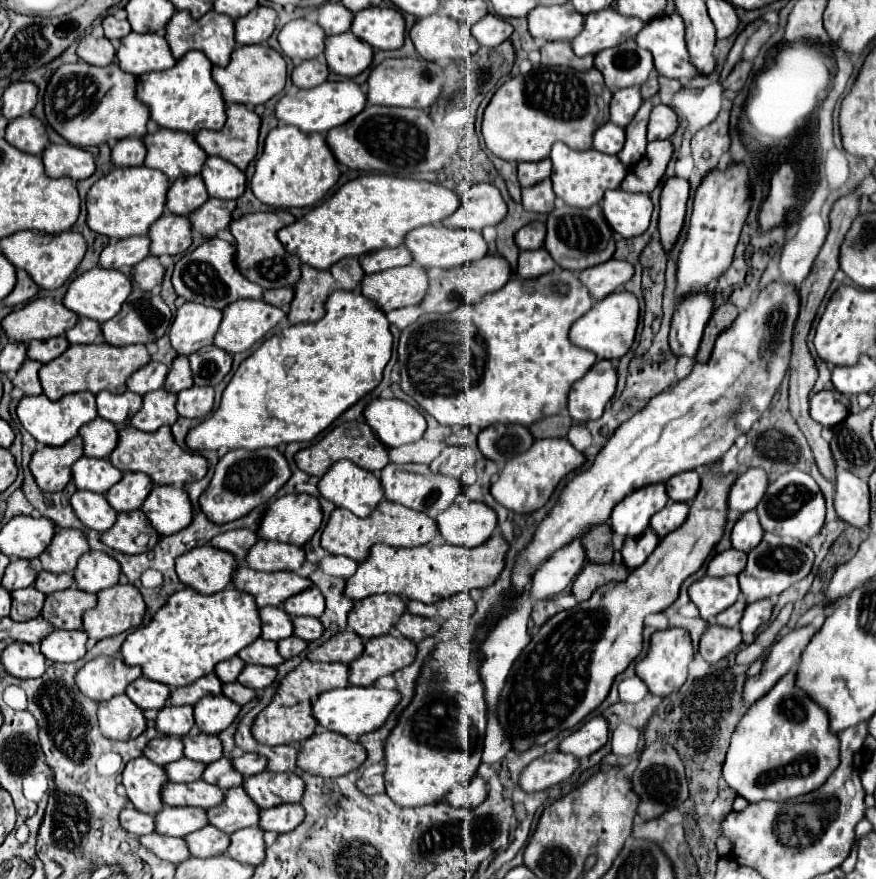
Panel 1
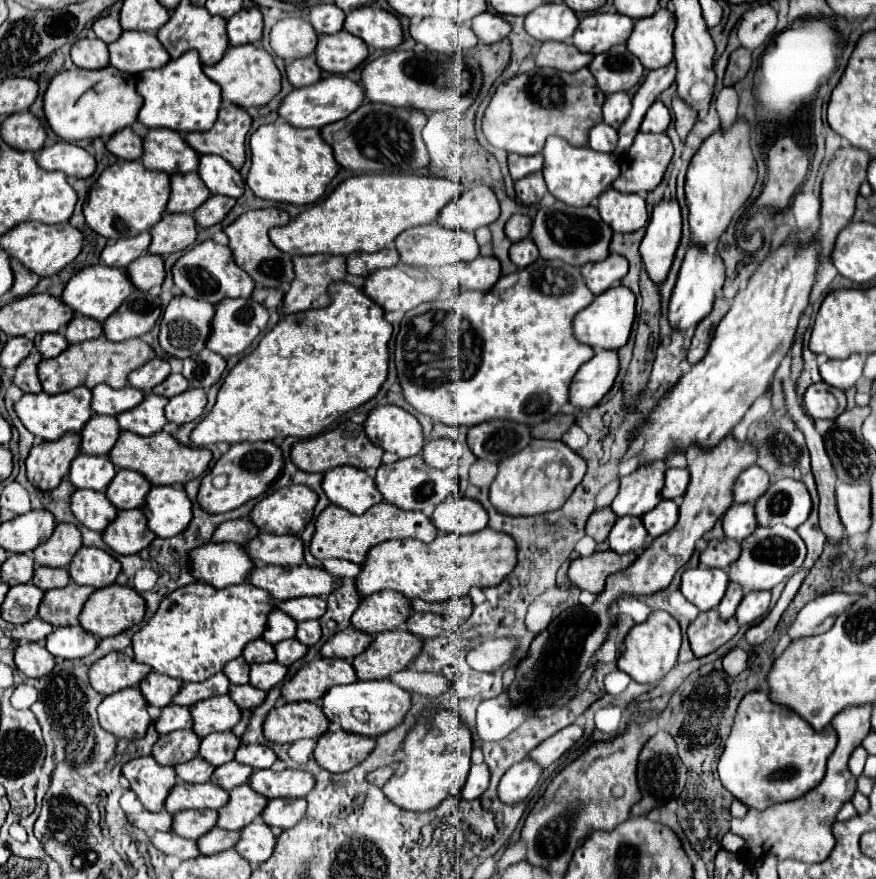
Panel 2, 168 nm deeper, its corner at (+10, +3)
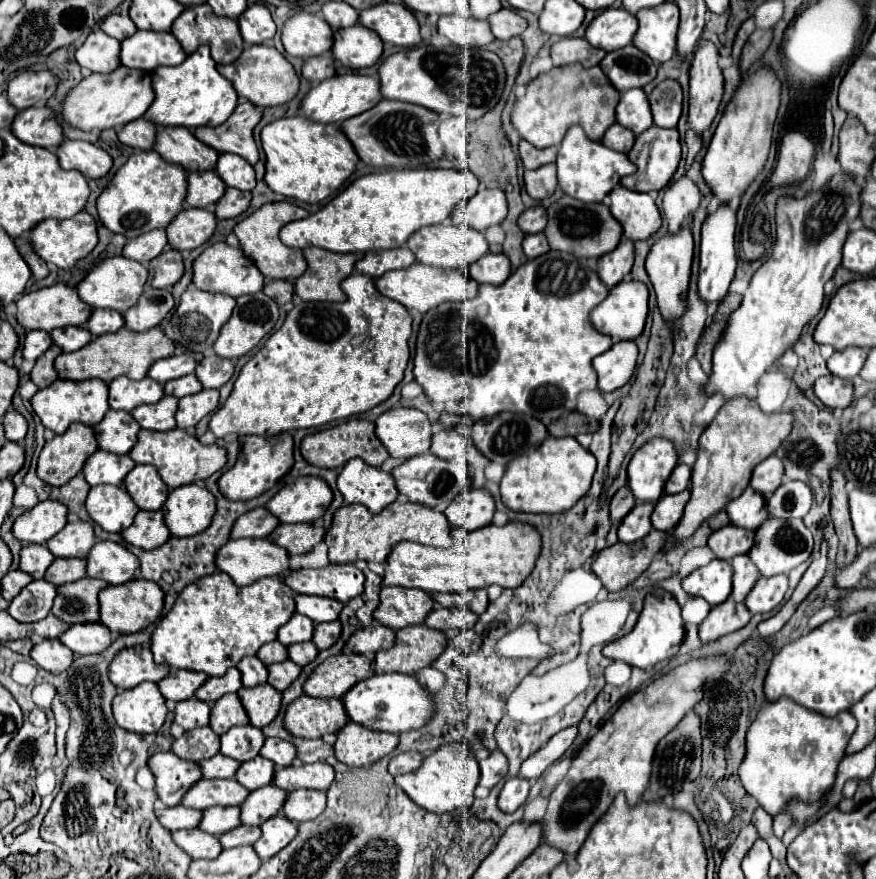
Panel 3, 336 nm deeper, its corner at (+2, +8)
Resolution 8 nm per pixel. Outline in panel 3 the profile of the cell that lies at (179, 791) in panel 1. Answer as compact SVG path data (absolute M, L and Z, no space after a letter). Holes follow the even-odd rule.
M200 779L182 799L184 807L208 809L214 805L242 805L250 791L236 779Z

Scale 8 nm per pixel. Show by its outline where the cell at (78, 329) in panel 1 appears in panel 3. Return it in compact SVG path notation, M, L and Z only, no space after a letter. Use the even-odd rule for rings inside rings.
M94 309L90 321L86 323L88 331L92 335L104 335L104 333L112 333L124 327L124 317L122 313L116 311L108 311L108 309Z

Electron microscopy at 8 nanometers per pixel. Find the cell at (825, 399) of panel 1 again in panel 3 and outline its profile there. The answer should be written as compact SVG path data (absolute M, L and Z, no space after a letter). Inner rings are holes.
M834 375L820 377L814 383L814 393L830 409L844 409L852 403L852 383Z

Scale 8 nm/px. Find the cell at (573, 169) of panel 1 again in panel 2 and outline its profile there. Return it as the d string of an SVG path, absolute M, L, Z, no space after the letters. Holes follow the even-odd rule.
M548 136L544 150L542 150L542 156L544 156L542 174L546 178L548 192L564 204L588 206L606 188L610 188L610 184L620 176L618 158L614 154L602 154L602 152L596 152L588 146L576 148L576 146L570 146L560 136Z

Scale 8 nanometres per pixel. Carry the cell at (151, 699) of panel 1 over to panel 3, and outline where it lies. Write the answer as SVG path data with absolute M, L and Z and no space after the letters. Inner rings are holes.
M178 669L176 673L170 673L168 677L164 677L158 687L160 687L160 693L166 697L166 699L172 699L172 701L186 701L190 697L194 697L196 689L206 681L208 675L204 673L194 673L194 671L184 671L184 669Z

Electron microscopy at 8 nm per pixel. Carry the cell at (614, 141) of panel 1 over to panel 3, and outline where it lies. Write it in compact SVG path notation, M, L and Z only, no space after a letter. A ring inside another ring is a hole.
M614 123L602 137L602 143L614 151L620 151L620 153L628 153L632 149L632 143L634 143L634 133L626 127L622 127L620 123Z

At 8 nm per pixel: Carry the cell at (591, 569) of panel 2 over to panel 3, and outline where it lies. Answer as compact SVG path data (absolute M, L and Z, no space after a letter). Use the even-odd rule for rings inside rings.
M652 529L650 535L634 543L634 555L626 543L616 543L596 553L592 569L608 591L622 591L648 569L654 555L664 549L668 539L670 533Z

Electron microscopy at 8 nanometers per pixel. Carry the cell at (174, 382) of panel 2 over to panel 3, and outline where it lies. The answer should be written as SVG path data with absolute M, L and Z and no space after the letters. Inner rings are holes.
M192 373L186 375L186 377L180 377L180 379L164 383L164 393L172 395L172 397L178 397L178 399L182 399L186 395L194 395L198 391L202 391L202 383Z

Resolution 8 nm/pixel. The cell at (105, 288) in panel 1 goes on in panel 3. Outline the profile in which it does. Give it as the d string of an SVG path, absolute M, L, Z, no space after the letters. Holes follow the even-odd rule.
M112 257L112 259L104 259L98 267L94 267L80 283L78 283L78 295L82 301L90 303L94 309L102 307L102 309L114 309L124 313L128 307L134 307L138 297L144 291L144 283L148 279L148 269L132 259L126 257Z

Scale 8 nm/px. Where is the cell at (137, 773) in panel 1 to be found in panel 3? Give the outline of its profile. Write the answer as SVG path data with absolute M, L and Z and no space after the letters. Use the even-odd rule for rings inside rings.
M174 753L152 755L148 761L148 767L152 769L152 773L156 777L158 799L168 807L178 805L182 801L182 797L186 795L186 791L196 781L202 779L202 771L200 771L198 763L180 759Z

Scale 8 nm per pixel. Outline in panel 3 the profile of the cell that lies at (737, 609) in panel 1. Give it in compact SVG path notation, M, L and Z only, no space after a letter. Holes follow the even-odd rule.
M746 553L744 555L736 555L736 559L732 559L732 569L734 569L732 597L736 601L744 601L744 597L750 593L750 589L758 581L760 571L756 571L756 565L748 559Z

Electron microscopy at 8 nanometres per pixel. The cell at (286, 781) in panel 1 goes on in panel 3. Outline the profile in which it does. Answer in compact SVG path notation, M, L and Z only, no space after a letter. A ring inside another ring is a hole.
M312 763L300 767L284 767L274 775L274 785L284 791L322 789L326 791L334 781L334 769L328 763Z

